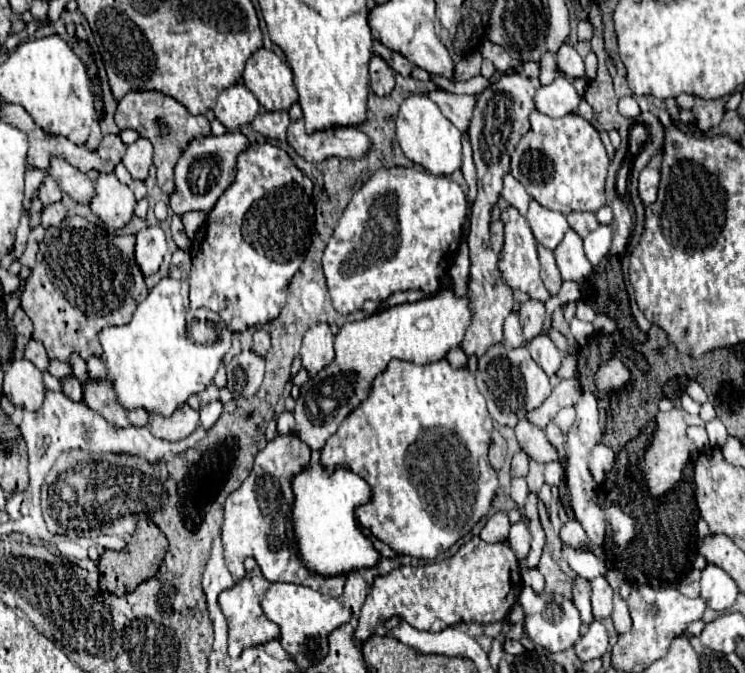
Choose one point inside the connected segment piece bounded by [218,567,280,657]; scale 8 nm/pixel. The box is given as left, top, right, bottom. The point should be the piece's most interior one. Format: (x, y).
(248, 625)

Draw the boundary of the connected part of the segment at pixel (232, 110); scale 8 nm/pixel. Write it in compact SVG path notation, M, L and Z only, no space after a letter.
M236 83L220 93L214 113L216 113L216 119L228 131L234 131L240 125L252 123L254 117L258 115L258 107L260 105L252 95L252 91L244 83Z

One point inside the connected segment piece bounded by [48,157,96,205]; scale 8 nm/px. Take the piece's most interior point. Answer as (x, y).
(75, 183)

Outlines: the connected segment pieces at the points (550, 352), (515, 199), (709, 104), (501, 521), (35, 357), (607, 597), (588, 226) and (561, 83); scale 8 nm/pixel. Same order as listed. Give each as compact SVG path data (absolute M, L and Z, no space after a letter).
M538 335L526 347L528 347L532 359L546 371L546 375L554 375L558 371L560 361L562 361L562 353L558 351L558 347L548 337Z
M510 173L504 175L504 189L502 189L502 197L506 199L508 205L516 207L522 215L526 215L528 211L528 203L530 203L530 195L526 193L526 189L522 187L522 183L518 183Z
M726 97L722 99L696 99L696 105L694 105L694 113L698 117L698 129L700 131L708 131L712 127L716 127L722 117L724 117L724 105L726 105Z
M494 513L486 525L480 531L480 537L488 543L498 543L498 541L506 541L508 539L508 531L510 531L510 521L506 513Z
M30 339L28 345L26 345L26 351L24 351L24 357L28 361L32 361L40 371L48 369L48 355L46 355L46 349L42 343L38 343L36 339Z
M600 575L590 581L592 585L592 609L594 609L594 619L602 621L604 617L612 615L612 587L608 581Z
M572 211L570 215L566 215L568 225L584 239L590 231L594 231L598 227L596 215L594 213L580 213L580 211Z
M558 77L546 87L540 87L534 95L534 105L540 113L548 117L564 117L574 113L578 107L578 93L566 77Z

